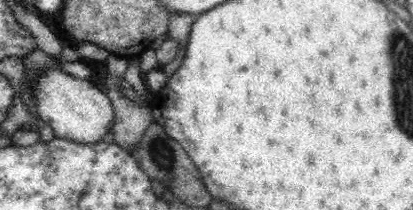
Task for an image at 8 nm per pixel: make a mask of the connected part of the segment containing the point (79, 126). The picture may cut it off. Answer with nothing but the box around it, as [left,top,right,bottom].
[23,67,115,143]

